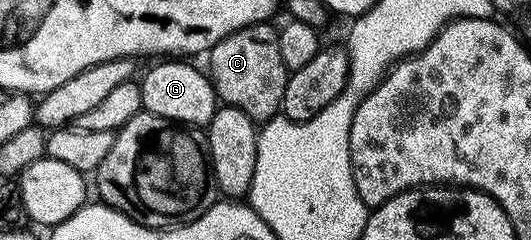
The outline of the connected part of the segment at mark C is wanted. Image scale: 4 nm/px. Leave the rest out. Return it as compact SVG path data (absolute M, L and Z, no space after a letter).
M260 22L257 26L242 28L226 36L218 44L214 44L211 50L207 51L207 58L212 88L223 105L238 108L246 112L246 116L250 116L253 120L267 120L281 109L283 92L286 90L290 71L288 65L282 60L280 35L275 25L272 27L272 24L268 22Z

